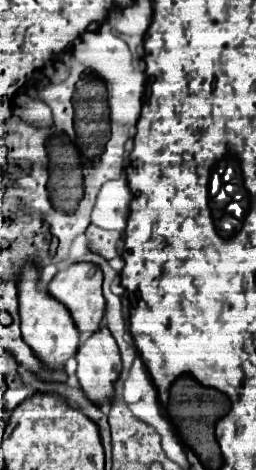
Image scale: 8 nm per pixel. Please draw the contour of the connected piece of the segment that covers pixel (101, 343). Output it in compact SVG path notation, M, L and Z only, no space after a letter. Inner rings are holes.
M102 327L96 331L96 335L82 341L76 361L76 377L84 395L88 395L88 399L92 399L92 403L98 407L112 403L112 391L122 371L122 361L118 345L108 327Z

